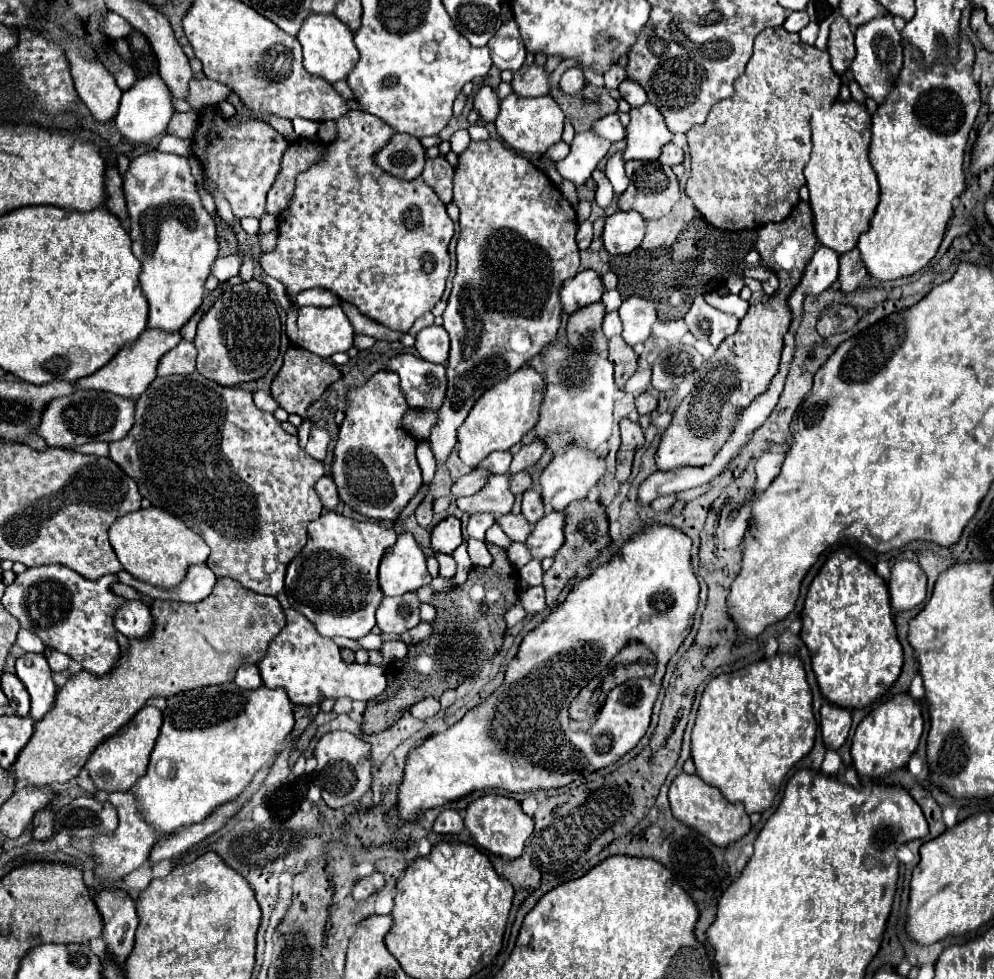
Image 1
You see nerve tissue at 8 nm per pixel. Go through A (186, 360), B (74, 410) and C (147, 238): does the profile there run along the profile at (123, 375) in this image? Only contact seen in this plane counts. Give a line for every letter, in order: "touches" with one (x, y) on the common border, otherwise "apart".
A: touches (165, 353)
B: touches (105, 392)
C: touches (162, 331)

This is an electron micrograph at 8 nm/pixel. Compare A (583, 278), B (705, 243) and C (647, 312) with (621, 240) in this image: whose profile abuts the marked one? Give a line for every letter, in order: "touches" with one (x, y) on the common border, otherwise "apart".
A: apart
B: touches (626, 254)
C: apart

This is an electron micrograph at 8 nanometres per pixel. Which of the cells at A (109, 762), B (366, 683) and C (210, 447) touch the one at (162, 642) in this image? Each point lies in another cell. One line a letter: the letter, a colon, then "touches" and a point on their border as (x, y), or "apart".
A: touches (111, 736)
B: touches (274, 637)
C: touches (246, 587)

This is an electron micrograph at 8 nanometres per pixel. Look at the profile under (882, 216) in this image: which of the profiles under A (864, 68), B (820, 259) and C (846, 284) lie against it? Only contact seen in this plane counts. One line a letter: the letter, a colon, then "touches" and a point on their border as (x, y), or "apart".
A: touches (898, 75)
B: apart
C: touches (861, 260)

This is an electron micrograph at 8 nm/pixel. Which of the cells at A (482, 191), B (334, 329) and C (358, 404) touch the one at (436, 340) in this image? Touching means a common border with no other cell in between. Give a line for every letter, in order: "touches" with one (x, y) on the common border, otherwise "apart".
A: touches (449, 343)
B: apart
C: apart

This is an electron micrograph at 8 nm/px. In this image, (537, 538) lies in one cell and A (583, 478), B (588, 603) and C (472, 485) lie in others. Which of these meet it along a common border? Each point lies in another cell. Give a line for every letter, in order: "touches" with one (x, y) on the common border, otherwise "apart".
A: touches (555, 510)
B: apart
C: apart

